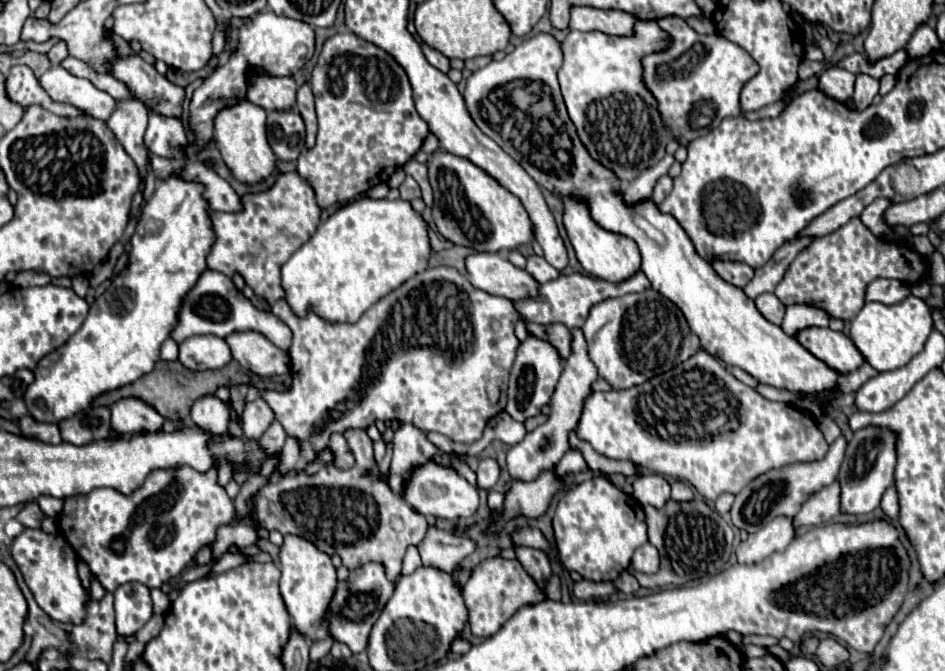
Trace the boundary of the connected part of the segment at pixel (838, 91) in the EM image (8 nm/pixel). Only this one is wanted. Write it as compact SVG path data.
M828 68L818 76L818 88L830 98L846 102L852 96L854 74L842 68Z

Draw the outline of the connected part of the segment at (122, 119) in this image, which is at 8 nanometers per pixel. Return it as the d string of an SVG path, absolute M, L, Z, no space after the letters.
M116 100L116 110L106 120L108 128L114 132L118 142L124 150L132 156L138 166L139 175L143 181L147 178L146 154L148 148L144 146L144 132L148 124L148 110L140 100Z

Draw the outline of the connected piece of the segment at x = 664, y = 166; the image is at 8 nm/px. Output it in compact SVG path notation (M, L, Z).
M666 154L656 166L652 166L652 170L644 170L644 174L640 174L640 178L636 178L632 182L626 182L622 186L622 198L624 198L624 202L628 206L634 206L634 204L650 200L652 188L654 188L656 180L668 172L668 168L672 166L672 162L674 162L674 156Z

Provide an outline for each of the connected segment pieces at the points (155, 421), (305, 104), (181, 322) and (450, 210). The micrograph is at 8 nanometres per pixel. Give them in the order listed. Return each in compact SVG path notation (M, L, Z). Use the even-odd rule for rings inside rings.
M124 398L110 406L112 412L112 430L118 434L134 434L136 430L158 430L164 424L164 418L152 410L146 402L138 398Z
M308 84L298 88L298 96L296 96L296 110L298 114L304 118L306 124L306 148L310 150L316 144L316 112L314 112L314 96Z
M204 270L200 274L198 282L194 284L194 288L184 296L180 310L178 310L178 322L176 322L176 328L172 330L170 338L180 344L194 334L196 336L212 334L218 338L226 338L232 332L244 332L244 330L254 330L254 332L264 334L280 350L288 350L290 340L292 340L292 332L288 330L288 326L284 326L272 312L256 310L252 306L252 302L248 298L244 298L244 294L234 286L234 282L226 274L214 272L214 270Z
M438 148L428 160L428 178L436 198L436 206L432 206L436 228L452 244L478 252L500 252L516 250L534 238L532 222L522 202L468 158Z

